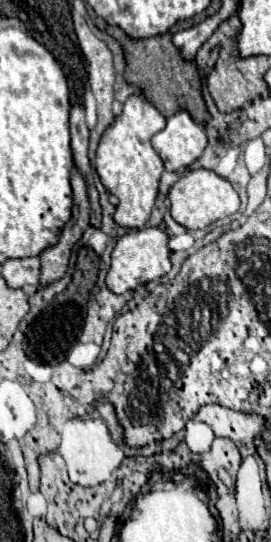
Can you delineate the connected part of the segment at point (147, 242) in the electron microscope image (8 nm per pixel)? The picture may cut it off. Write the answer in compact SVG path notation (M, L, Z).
M158 227L130 231L118 239L112 251L112 265L106 275L106 285L114 293L126 293L130 289L136 289L138 285L164 277L170 271L170 267L172 263L170 263L170 247L168 247L166 231Z

